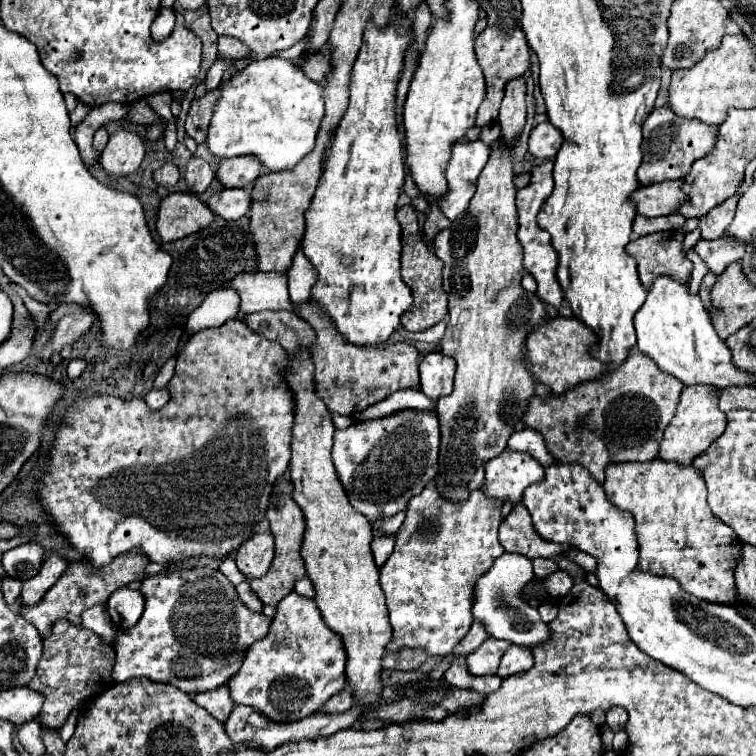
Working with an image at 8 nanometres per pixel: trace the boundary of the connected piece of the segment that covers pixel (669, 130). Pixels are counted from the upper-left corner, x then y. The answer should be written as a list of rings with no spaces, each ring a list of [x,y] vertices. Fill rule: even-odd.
[[[666,107],[654,109],[644,125],[642,125],[642,165],[638,167],[636,179],[640,185],[652,185],[652,183],[662,183],[668,179],[684,179],[684,175],[690,171],[692,163],[696,159],[702,159],[712,151],[716,139],[716,127],[708,127],[696,119],[680,119],[678,115],[672,115]]]

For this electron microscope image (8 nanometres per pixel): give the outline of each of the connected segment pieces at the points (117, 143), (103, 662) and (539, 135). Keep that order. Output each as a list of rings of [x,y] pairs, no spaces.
[[[116,131],[100,153],[102,169],[112,177],[126,177],[134,173],[144,159],[144,141],[132,131]]]
[[[58,619],[52,627],[52,633],[42,641],[42,645],[44,649],[40,663],[28,687],[46,697],[38,713],[40,723],[50,729],[60,729],[72,709],[76,709],[88,697],[96,697],[114,685],[112,667],[116,653],[114,647],[100,635],[80,625],[72,625],[68,619]]]
[[[540,123],[530,133],[530,153],[536,159],[554,159],[562,145],[562,135],[552,123]]]

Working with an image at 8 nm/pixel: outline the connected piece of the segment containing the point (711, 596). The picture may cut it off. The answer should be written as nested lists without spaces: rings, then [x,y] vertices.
[[[660,459],[648,463],[616,463],[608,467],[604,491],[608,501],[628,511],[636,523],[636,539],[638,539],[638,567],[652,575],[666,575],[680,583],[680,587],[704,601],[734,605],[738,599],[736,583],[734,583],[734,569],[742,555],[742,545],[736,539],[736,533],[716,519],[706,503],[706,487],[704,479],[700,479],[700,471],[694,467],[672,467],[670,463],[660,463]]]

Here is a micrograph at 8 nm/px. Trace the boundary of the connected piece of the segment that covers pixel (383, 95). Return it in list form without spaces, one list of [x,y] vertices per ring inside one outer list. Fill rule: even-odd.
[[[398,15],[384,29],[372,25],[364,31],[364,43],[352,69],[350,103],[330,143],[330,155],[326,159],[324,173],[318,181],[310,207],[304,213],[306,231],[300,243],[302,253],[310,259],[318,271],[318,279],[312,287],[312,301],[332,319],[336,331],[352,345],[378,345],[384,343],[400,325],[402,313],[412,305],[412,295],[400,277],[400,223],[396,219],[396,201],[404,185],[404,161],[402,139],[394,119],[396,87],[400,71],[404,67],[404,55],[408,39],[396,35],[400,23],[412,23],[406,15]]]

